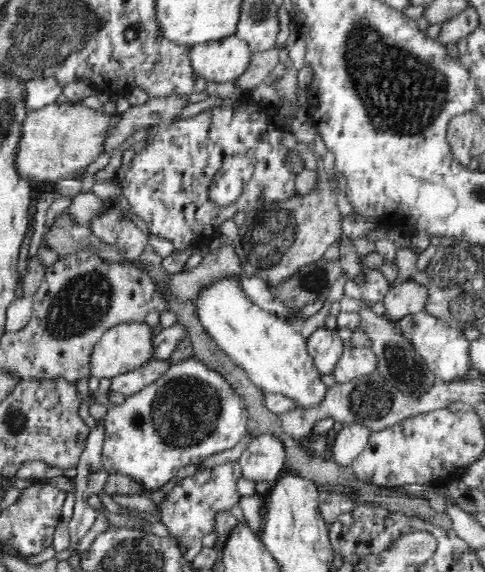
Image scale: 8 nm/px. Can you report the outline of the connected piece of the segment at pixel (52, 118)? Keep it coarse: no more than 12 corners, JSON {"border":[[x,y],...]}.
{"border":[[31,110],[16,165],[34,184],[73,179],[104,153],[119,114]]}

